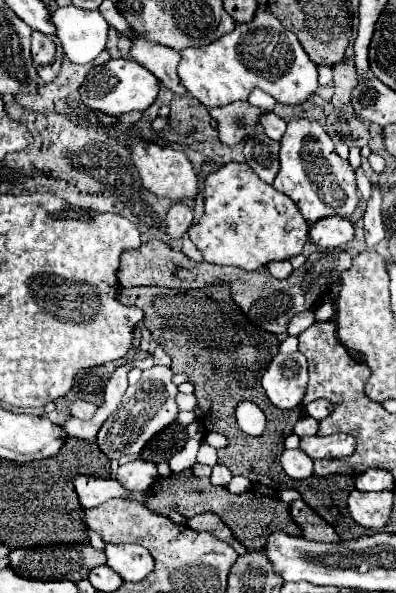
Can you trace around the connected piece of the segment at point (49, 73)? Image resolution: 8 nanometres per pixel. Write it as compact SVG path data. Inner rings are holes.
M56 55L56 61L54 61L52 65L38 67L38 75L42 77L44 83L50 83L50 81L60 73L60 65L62 65L62 59L60 59L60 55Z

